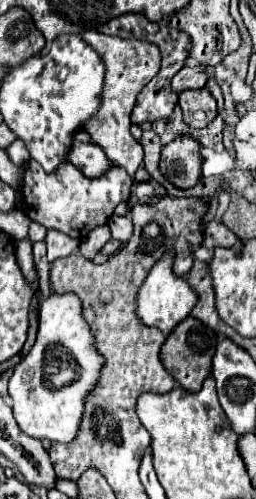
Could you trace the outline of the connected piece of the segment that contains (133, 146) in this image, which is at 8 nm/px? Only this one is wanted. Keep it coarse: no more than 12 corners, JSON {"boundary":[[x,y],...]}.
{"boundary":[[80,37],[106,67],[102,105],[82,129],[132,177],[136,95],[160,69],[148,41]]}

